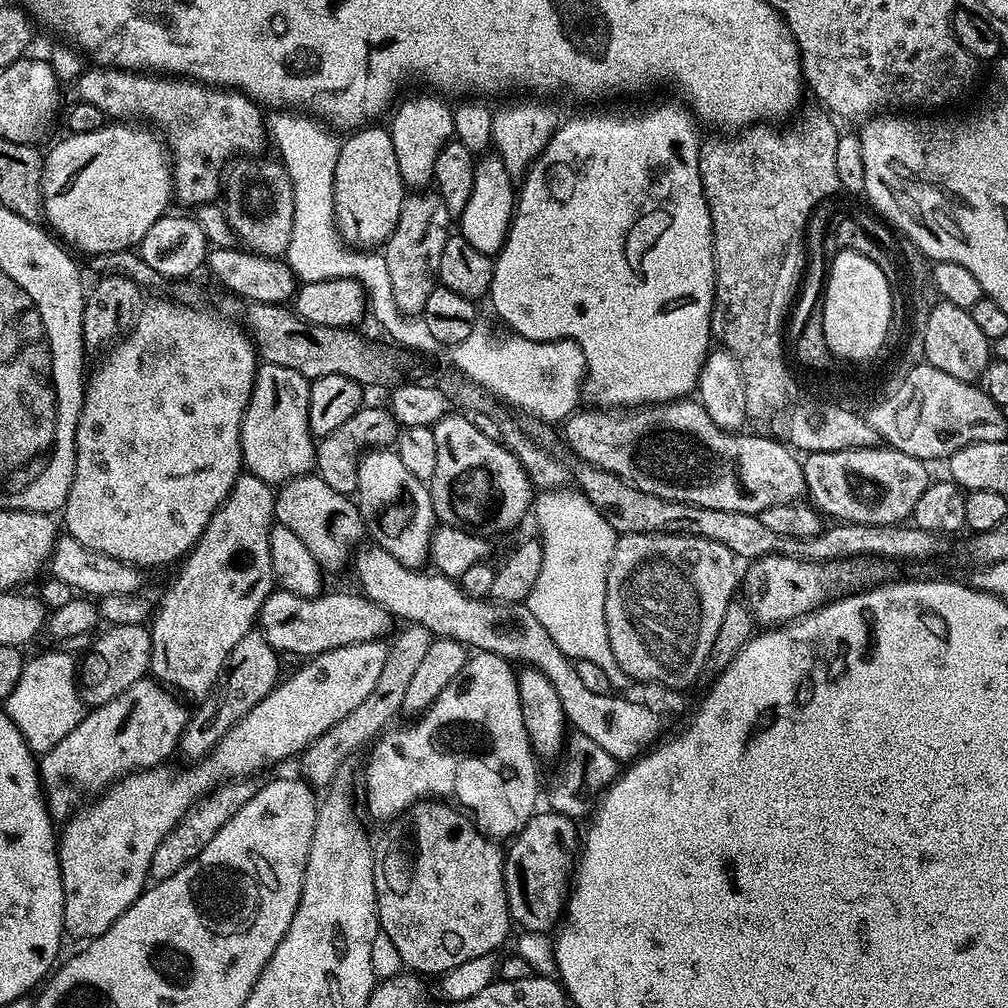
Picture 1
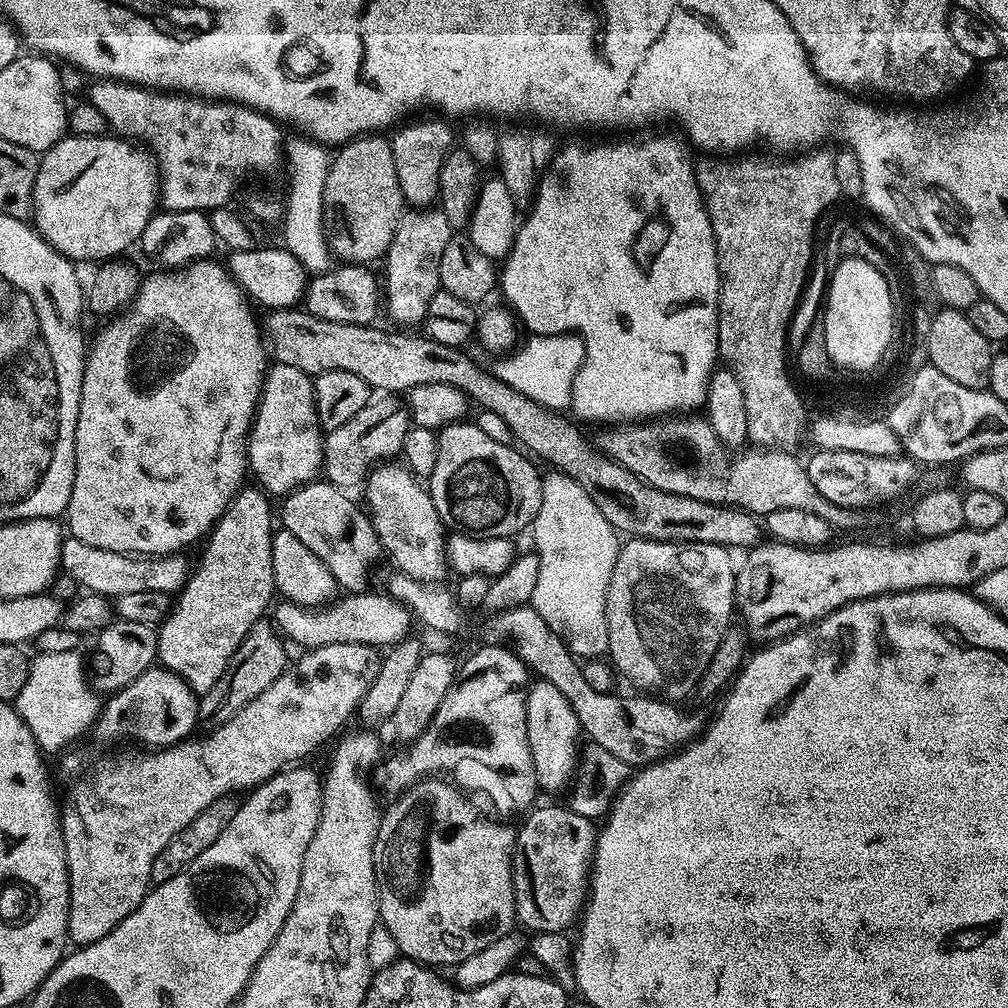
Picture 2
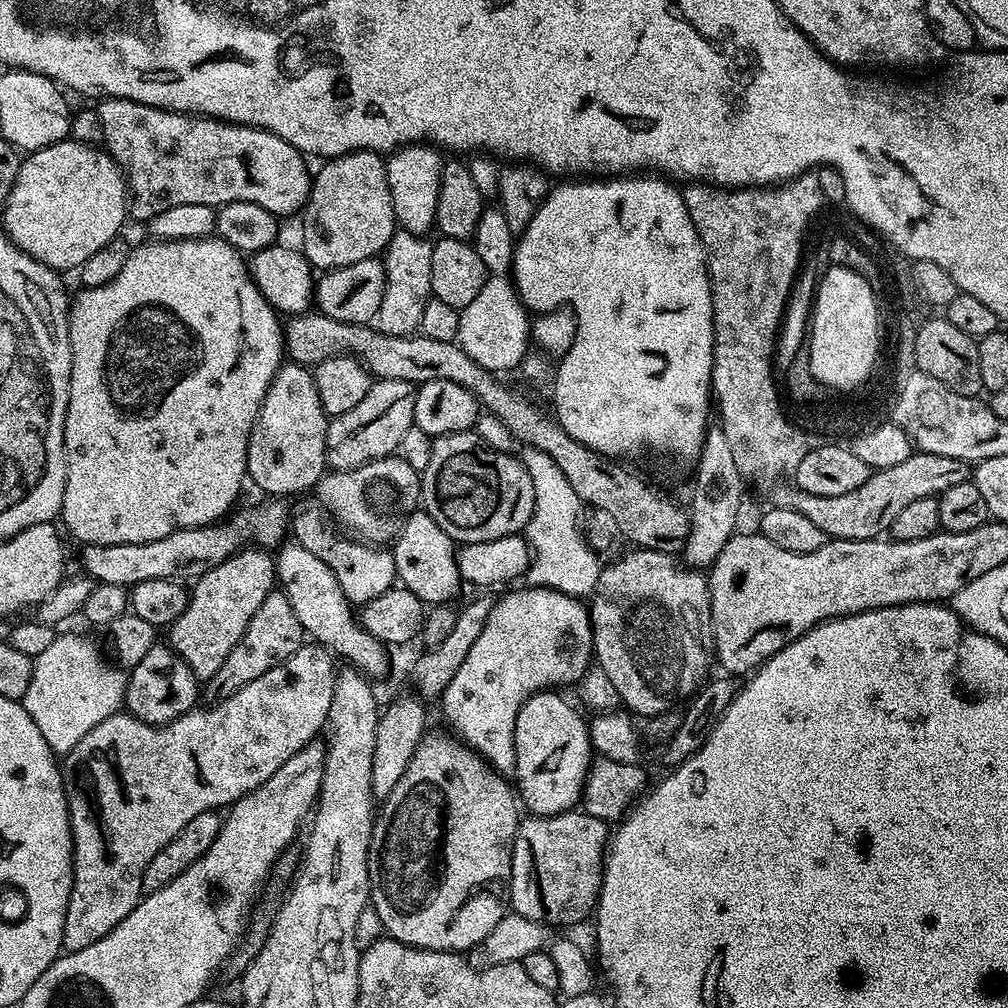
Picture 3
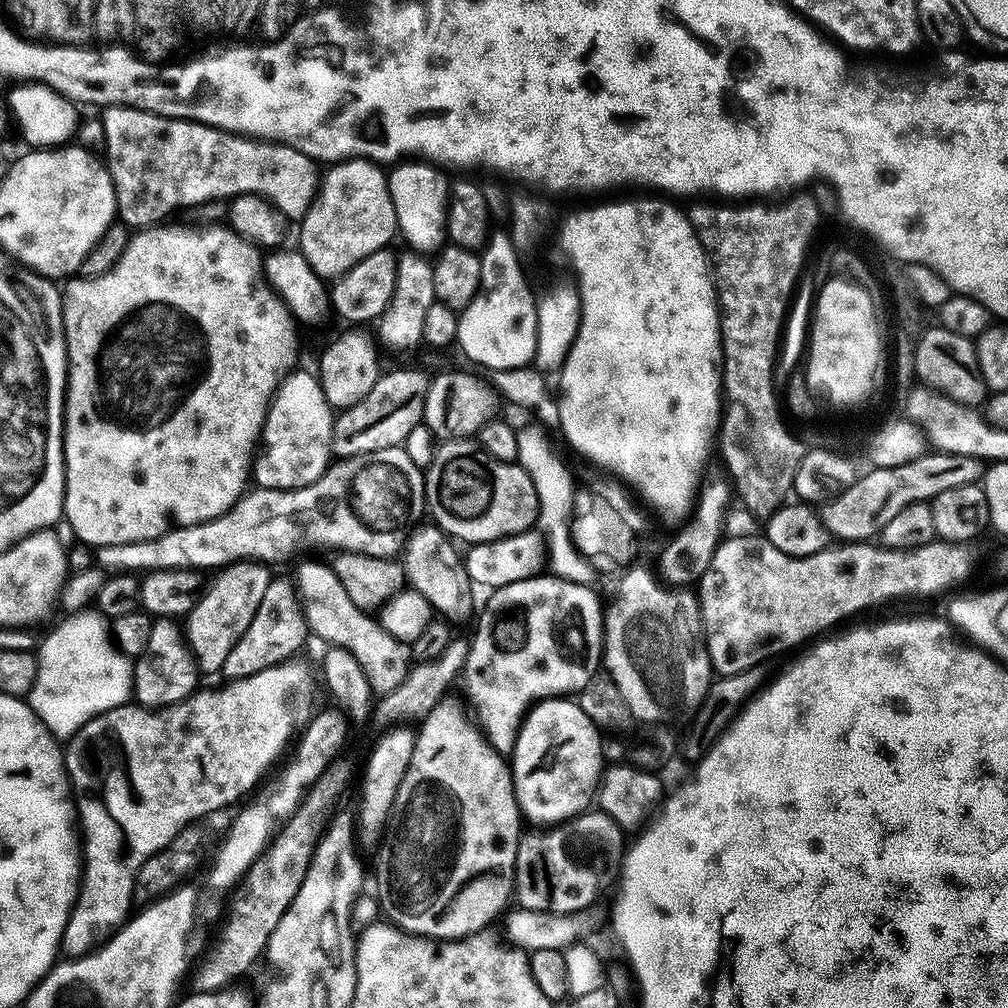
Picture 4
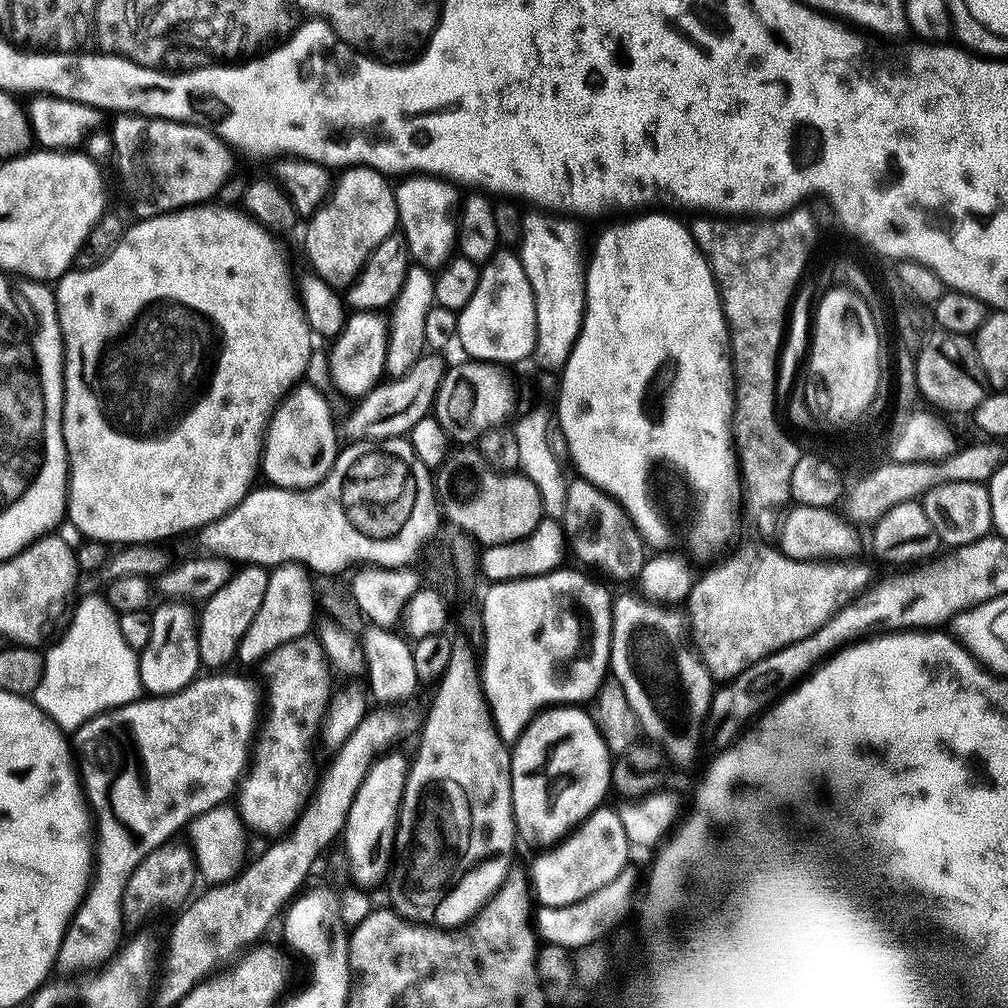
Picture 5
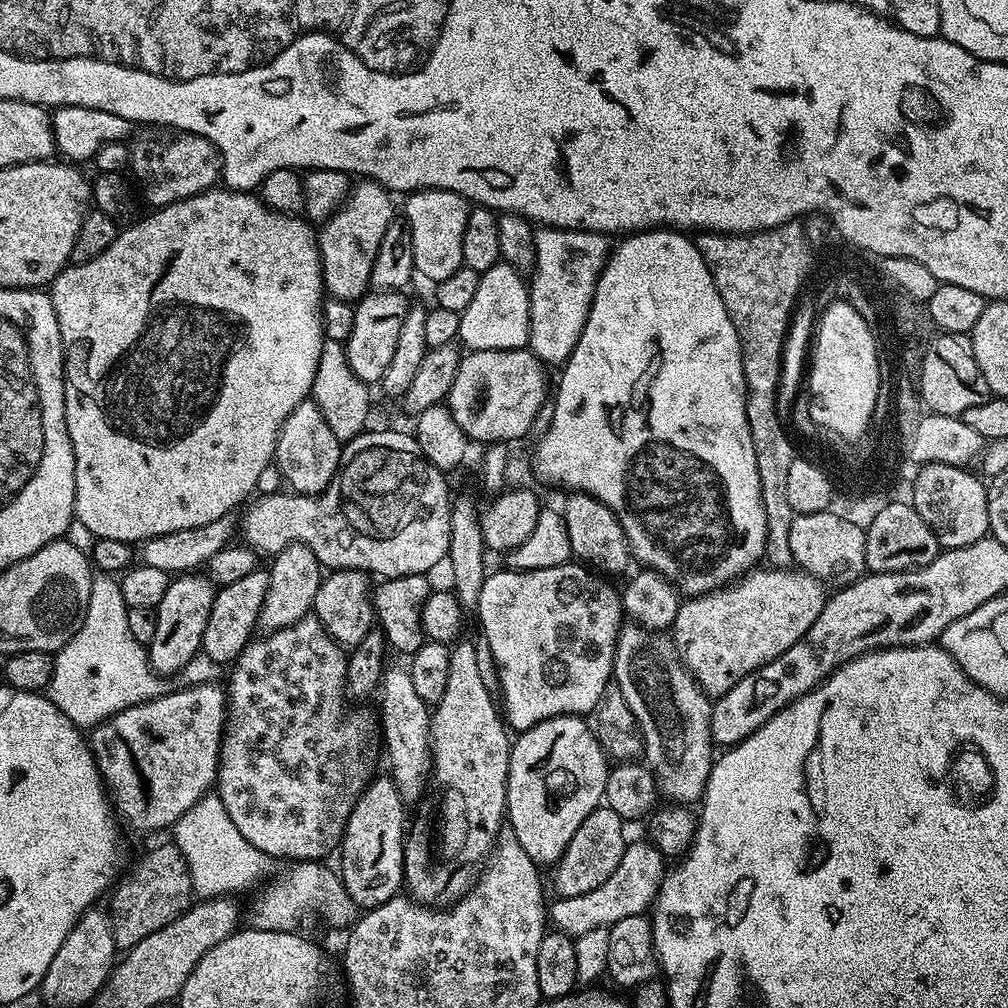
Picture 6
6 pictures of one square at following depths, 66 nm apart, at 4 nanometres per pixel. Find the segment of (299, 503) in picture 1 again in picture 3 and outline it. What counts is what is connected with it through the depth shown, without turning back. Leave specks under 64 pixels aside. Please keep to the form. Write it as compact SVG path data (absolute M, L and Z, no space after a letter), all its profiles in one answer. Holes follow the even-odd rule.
M304 512L297 518L295 543L310 550L310 554L322 558L322 562L326 562L326 566L330 566L330 570L334 574L334 578L338 578L338 586L342 586L342 594L347 598L349 604L363 606L374 598L389 592L398 580L391 551L387 547L373 546L367 542L361 542L359 539L349 538L347 535L344 535L345 537L331 536L324 529L325 513L320 512Z

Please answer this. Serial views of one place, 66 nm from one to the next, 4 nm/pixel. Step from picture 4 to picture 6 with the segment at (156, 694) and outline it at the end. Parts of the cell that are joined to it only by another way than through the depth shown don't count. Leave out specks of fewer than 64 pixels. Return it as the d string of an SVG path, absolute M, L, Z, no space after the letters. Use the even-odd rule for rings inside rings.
M180 574L169 583L166 595L154 610L154 638L147 645L148 663L161 678L183 673L184 667L201 651L206 622L214 606L217 589L204 574ZM200 575L200 576L198 576Z

